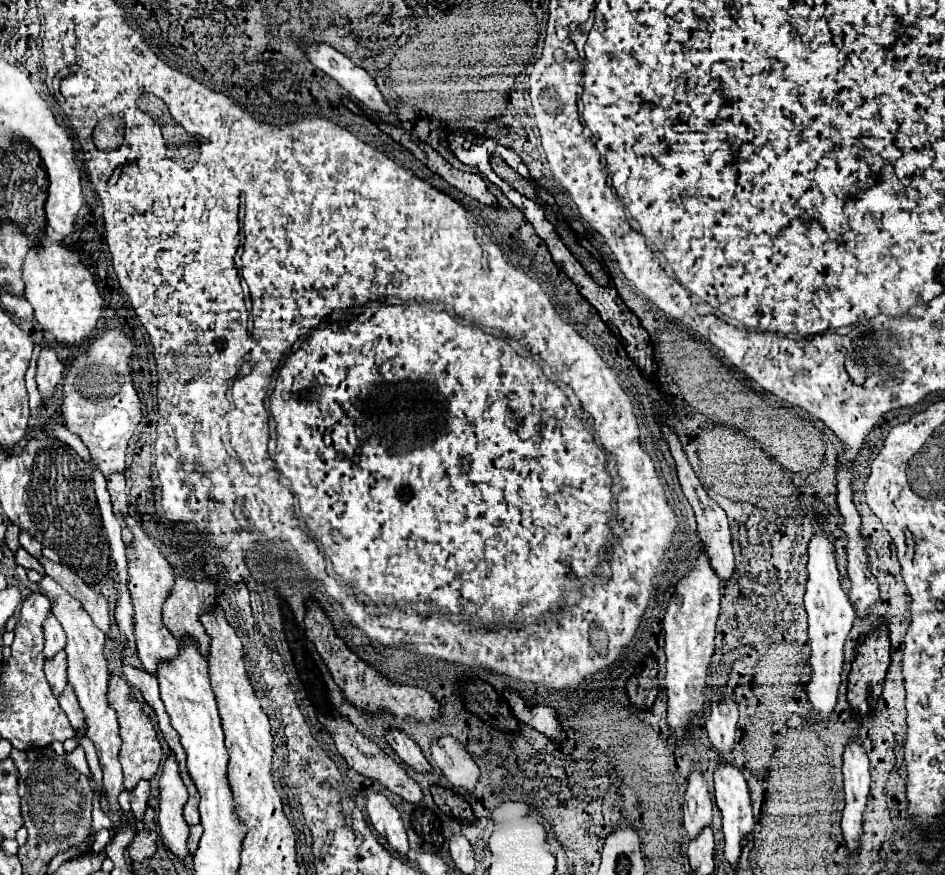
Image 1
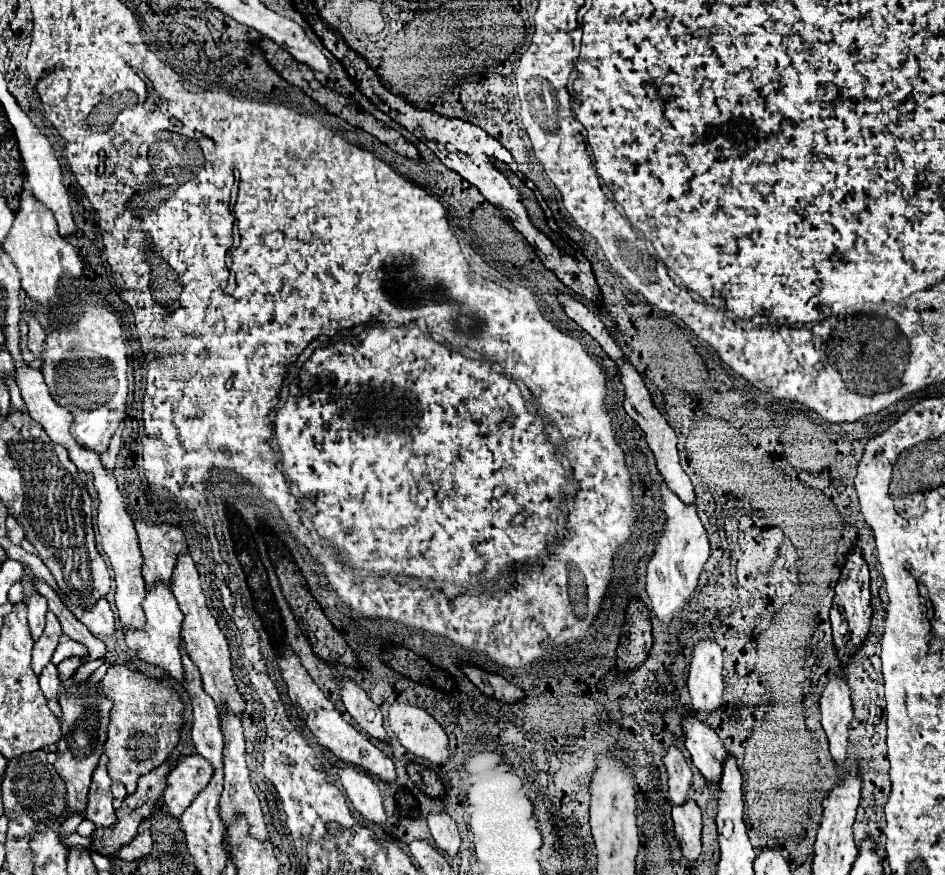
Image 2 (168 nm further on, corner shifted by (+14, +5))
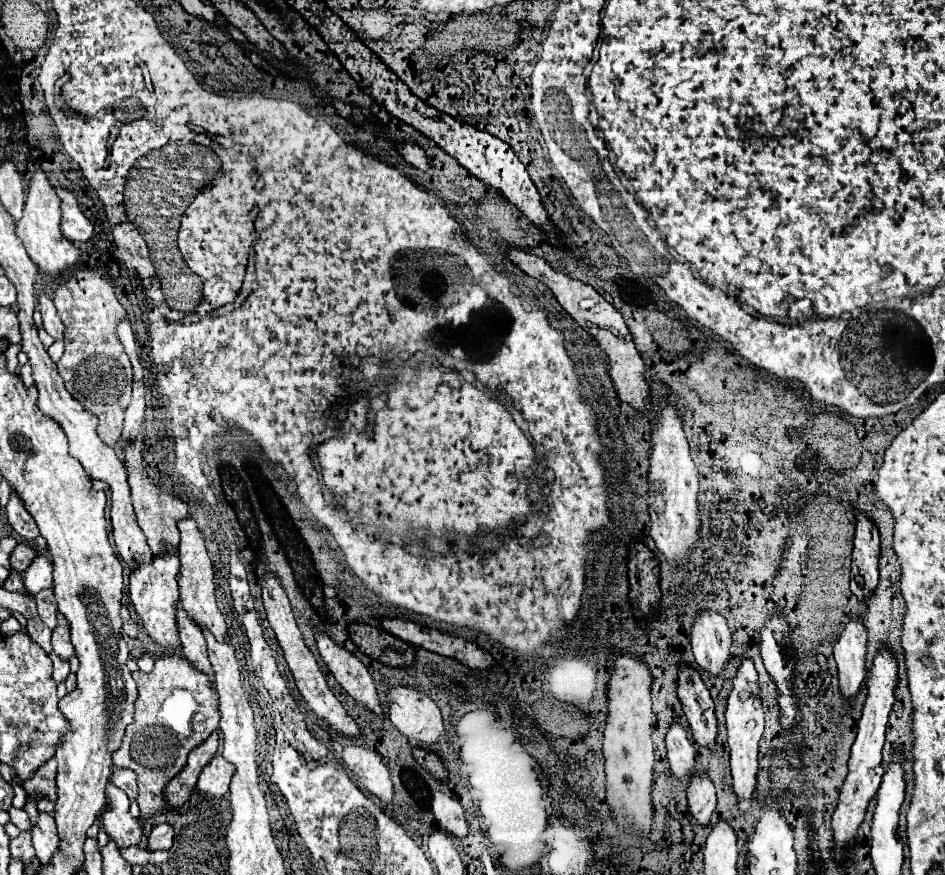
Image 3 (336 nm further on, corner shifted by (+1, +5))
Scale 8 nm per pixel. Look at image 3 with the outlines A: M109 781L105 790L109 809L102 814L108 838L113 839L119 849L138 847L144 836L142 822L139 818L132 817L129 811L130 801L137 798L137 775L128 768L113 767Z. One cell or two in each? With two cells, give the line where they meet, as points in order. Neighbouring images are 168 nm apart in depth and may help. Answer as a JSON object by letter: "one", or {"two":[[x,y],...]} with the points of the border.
{"A":{"two":[[109,782],[119,787],[129,801]]}}

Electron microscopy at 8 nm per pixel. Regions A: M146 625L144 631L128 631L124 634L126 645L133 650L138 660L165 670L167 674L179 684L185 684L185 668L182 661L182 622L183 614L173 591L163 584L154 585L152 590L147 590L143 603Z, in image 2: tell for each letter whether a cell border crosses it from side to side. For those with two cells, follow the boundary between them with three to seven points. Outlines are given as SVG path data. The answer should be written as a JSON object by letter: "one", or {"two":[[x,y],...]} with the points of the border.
{"A":"one"}

